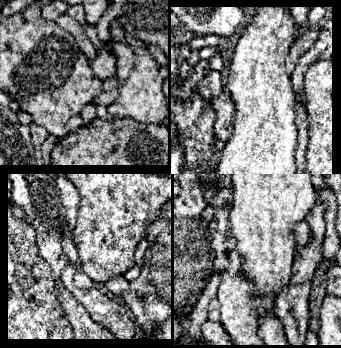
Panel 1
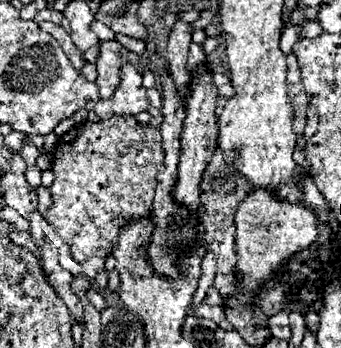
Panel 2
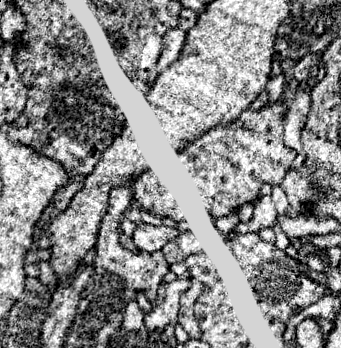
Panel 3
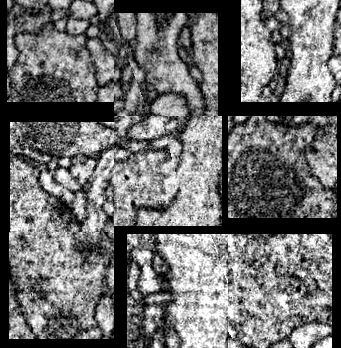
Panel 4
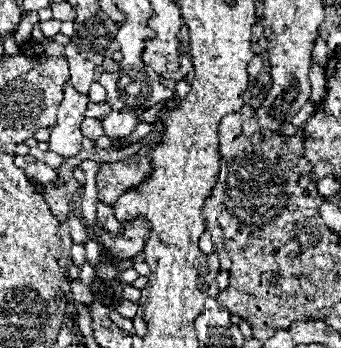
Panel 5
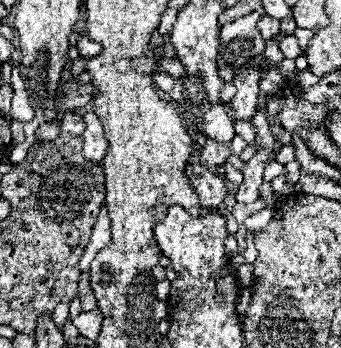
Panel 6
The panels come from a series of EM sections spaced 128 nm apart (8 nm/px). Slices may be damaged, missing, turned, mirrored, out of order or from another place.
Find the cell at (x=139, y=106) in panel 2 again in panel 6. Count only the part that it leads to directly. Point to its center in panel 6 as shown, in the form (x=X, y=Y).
(x=217, y=124)

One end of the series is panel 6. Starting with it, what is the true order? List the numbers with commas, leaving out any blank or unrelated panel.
6, 5, 4, 3, 2, 1

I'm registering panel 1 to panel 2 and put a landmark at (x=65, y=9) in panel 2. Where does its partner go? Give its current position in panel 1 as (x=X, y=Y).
(x=86, y=10)

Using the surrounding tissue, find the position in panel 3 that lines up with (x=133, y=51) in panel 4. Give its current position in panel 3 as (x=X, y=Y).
(x=139, y=303)

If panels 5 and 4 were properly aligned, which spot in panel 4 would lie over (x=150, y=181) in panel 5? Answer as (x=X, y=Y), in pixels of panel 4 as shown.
(x=167, y=187)

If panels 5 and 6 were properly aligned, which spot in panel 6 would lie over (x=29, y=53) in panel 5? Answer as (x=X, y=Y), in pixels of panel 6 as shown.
(x=305, y=71)

